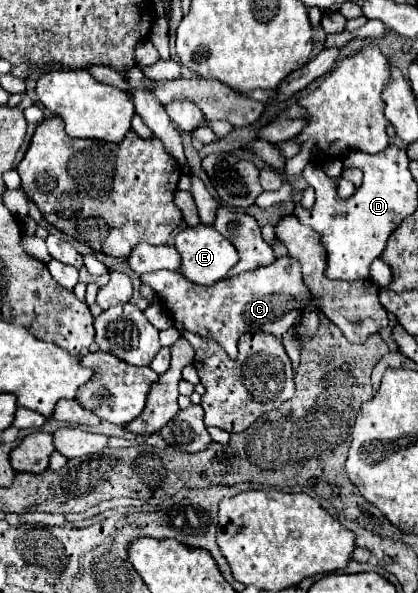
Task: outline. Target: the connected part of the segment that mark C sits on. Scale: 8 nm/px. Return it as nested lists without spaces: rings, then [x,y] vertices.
[[[280,256],[270,266],[244,272],[230,280],[220,280],[212,286],[192,284],[184,280],[180,272],[170,270],[150,272],[140,278],[158,292],[174,322],[180,322],[188,332],[216,340],[232,358],[236,358],[236,344],[244,332],[254,330],[282,336],[286,330],[298,324],[302,312],[312,300],[312,294],[302,282],[300,264],[292,256]]]

